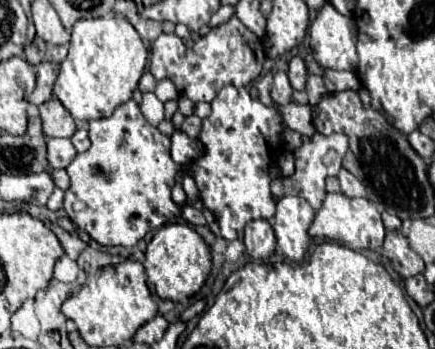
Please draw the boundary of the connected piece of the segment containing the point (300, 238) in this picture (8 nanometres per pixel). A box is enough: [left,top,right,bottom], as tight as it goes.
[273,196,313,262]

